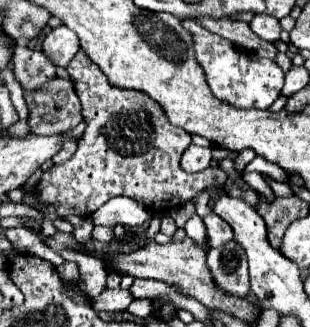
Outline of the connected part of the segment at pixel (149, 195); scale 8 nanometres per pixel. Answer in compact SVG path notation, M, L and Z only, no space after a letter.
M82 49L68 63L66 71L68 71L68 75L74 83L76 95L82 103L82 121L86 123L86 129L84 129L82 137L78 139L76 153L68 161L64 161L60 165L52 165L48 171L44 171L34 189L30 189L26 185L20 187L24 191L22 203L26 203L34 209L42 209L42 205L38 203L38 201L42 201L44 205L52 205L56 209L58 217L68 217L66 211L70 211L70 215L92 215L108 199L126 195L126 197L136 199L138 203L144 203L148 209L166 213L166 211L178 207L180 203L190 201L196 193L200 193L206 187L223 188L228 175L220 167L210 166L198 173L182 171L180 157L192 143L192 137L184 129L174 127L168 121L168 117L164 115L162 107L154 99L150 99L148 95L144 95L140 91L112 87L108 83L106 75L100 71L100 67L94 65Z

